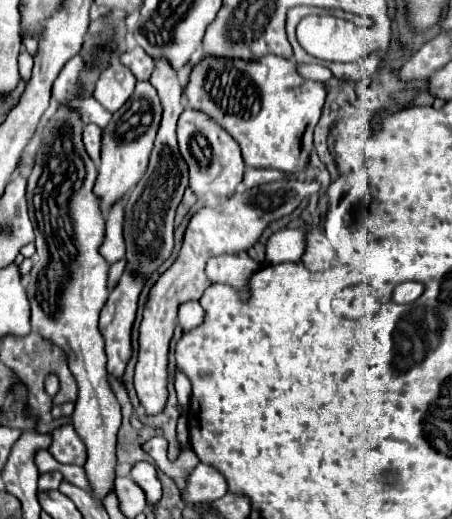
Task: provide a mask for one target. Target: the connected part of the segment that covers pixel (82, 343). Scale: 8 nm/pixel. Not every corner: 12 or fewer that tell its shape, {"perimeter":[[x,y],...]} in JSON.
{"perimeter":[[60,105],[28,177],[32,327],[68,355],[90,495],[114,491],[108,263],[82,123]]}

